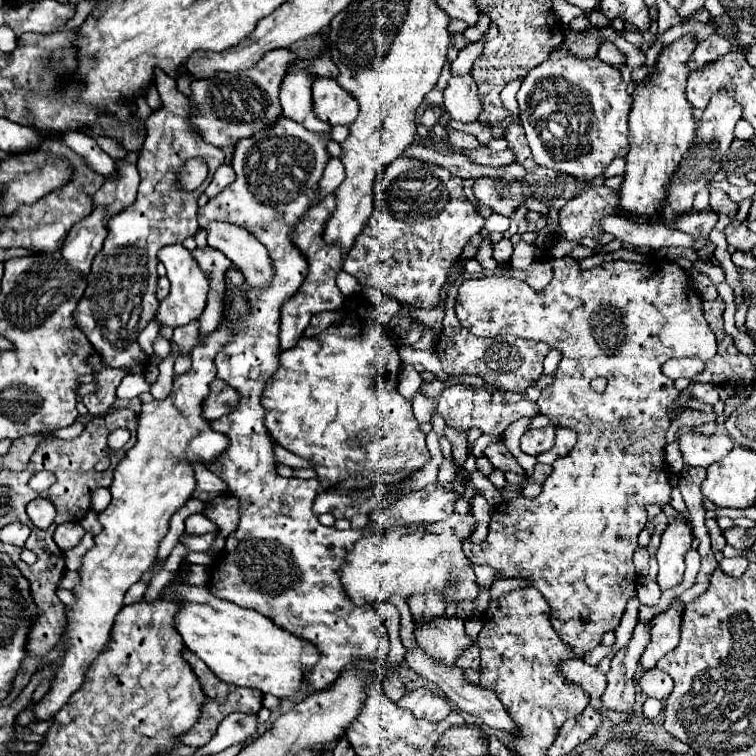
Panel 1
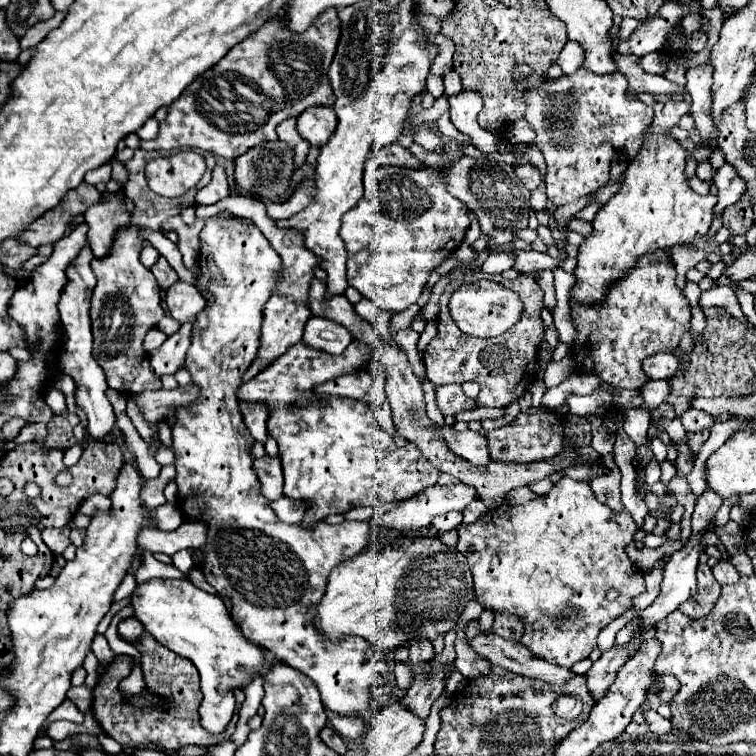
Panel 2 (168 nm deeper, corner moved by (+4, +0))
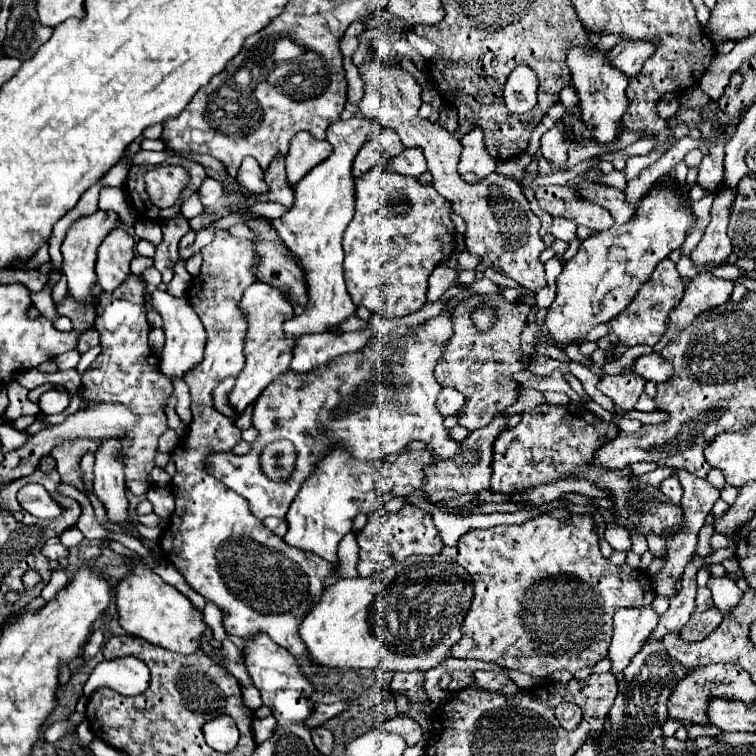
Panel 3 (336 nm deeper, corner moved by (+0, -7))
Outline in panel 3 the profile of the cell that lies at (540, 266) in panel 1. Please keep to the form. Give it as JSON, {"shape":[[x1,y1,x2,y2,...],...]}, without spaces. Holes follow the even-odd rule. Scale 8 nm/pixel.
{"shape":[[473,296,467,300,461,300,453,312,453,336,449,340,445,356,439,360,435,368,435,378,439,380,441,386,449,386,465,394,465,406,461,412,457,412,457,424,467,428,469,432,487,426,497,410,507,410,519,396,519,384,511,380,511,374,523,370,525,366,519,362,521,344,519,344,519,334,527,324,527,314,529,314,527,304,509,304,503,296],[477,304,489,304,497,312,497,324,489,332,477,332,473,328,473,308]]}

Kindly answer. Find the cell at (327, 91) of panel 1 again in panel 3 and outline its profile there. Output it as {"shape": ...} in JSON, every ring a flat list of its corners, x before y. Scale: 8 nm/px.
{"shape":[[299,132,297,136,293,136,289,152,285,156,289,184,297,184,311,168,323,162,329,154,331,154,331,144,327,140,317,140,307,132]]}

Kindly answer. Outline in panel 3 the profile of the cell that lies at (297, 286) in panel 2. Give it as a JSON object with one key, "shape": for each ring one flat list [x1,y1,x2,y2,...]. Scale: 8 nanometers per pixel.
{"shape":[[263,282,251,284,241,298,241,310,245,312,245,320,249,320,249,334,245,336,245,368,241,370,241,376,237,376,237,384,229,392,229,404,237,414,243,414,245,408,267,388,267,384,287,372,291,352,297,342,283,338,283,322,293,318,293,306,277,288]]}

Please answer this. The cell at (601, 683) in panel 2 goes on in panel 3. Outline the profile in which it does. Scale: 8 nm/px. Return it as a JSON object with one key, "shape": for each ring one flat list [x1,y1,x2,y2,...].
{"shape":[[727,546,727,548,721,548,709,556,699,556,697,552,693,554,691,562,685,566,685,572,683,572,683,578,681,578,681,592,677,592,675,598,671,598,671,606,669,610,661,616,657,628,653,630,651,638,649,640,661,640,665,634,669,632,679,632,685,622,689,620,689,614,693,612,693,600,695,600,695,592,697,592,697,586,695,586,695,576,697,572,703,568,703,566,709,566,709,564,717,564,717,562,723,562,725,558,731,558,733,556,733,548]]}

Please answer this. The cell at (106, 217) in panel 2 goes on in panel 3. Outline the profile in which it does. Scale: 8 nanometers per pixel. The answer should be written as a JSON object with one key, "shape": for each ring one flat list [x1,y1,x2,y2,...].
{"shape":[[115,228,97,248,97,280,105,292,113,292,131,274,129,264,135,256,135,240,127,230]]}

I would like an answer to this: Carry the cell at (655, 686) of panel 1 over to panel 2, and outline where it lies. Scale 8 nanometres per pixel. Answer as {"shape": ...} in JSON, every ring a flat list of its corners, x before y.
{"shape":[[665,675,663,681,661,681,661,693,657,693,657,697,665,703,671,701,671,697,677,693,677,687,679,687,679,681,673,677,673,675]]}

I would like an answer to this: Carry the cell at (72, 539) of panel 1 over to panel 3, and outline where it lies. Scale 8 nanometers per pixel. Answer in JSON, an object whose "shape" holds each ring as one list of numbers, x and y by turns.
{"shape":[[51,538,51,540,47,540,47,542,43,544,41,554,43,554,45,558,49,558,49,560,59,560,59,558,67,556,69,550,59,542,59,538]]}

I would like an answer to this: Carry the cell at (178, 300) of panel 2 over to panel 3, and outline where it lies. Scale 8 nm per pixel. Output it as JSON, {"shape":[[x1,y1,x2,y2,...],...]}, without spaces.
{"shape":[[155,290,151,294,151,306,161,314,163,318,163,330,165,330,165,348,159,354,159,370,163,376,167,376,169,380,179,378,183,380,185,372,193,370,201,360,203,360,203,350,205,350,205,328,199,320,199,316,195,314,195,310,191,308,189,300,183,298,173,298,167,292]]}

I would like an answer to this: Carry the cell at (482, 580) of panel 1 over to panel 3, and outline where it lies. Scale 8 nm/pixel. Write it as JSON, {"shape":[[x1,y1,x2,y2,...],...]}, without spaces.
{"shape":[[475,672,475,684,489,692,501,692,501,694,517,694,523,688,519,688,509,676,495,674,495,672]]}

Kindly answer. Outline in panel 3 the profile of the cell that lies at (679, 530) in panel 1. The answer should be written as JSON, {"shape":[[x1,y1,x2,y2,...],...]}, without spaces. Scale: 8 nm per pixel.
{"shape":[[621,608,615,614,615,634,607,652,613,674,619,674,629,666,629,660,649,640,657,622,659,616,653,608]]}

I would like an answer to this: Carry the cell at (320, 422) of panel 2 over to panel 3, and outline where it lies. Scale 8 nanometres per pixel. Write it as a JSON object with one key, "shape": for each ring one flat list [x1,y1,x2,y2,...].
{"shape":[[333,448,327,452,317,470,303,482,299,494,295,496,285,520,287,534,283,540,331,564,337,564,337,544,345,532,351,530,353,518,357,514,373,514,377,512,389,498,393,486,413,486,415,490,423,486,425,474,423,468,433,460,432,453,427,449,401,453,393,463,359,462,351,458,343,448]]}

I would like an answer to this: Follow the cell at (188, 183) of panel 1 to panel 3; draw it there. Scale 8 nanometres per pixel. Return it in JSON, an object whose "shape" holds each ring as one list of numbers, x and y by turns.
{"shape":[[156,166,145,173,145,188,157,208,169,208,189,184,189,174,181,166]]}

